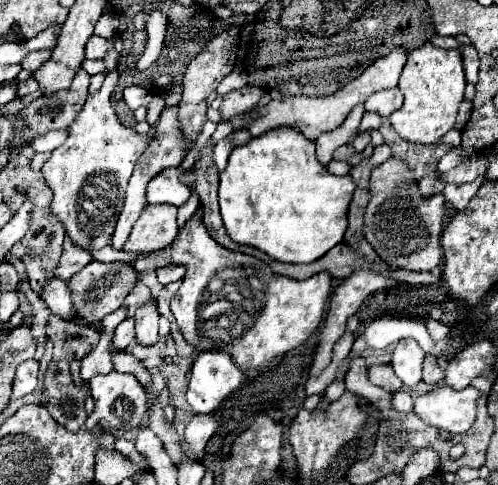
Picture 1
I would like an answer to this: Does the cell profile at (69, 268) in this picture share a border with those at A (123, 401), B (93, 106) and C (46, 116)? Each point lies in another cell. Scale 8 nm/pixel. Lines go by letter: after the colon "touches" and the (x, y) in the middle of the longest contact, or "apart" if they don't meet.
A: apart
B: touches (76, 244)
C: apart

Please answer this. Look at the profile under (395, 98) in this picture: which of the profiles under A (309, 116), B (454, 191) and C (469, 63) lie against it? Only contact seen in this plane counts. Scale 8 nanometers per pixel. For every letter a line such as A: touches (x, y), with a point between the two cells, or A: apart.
A: touches (378, 90)
B: apart
C: apart

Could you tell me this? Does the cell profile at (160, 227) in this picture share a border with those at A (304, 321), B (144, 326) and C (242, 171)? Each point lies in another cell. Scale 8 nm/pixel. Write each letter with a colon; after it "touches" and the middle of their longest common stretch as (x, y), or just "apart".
A: touches (164, 246)
B: apart
C: apart

